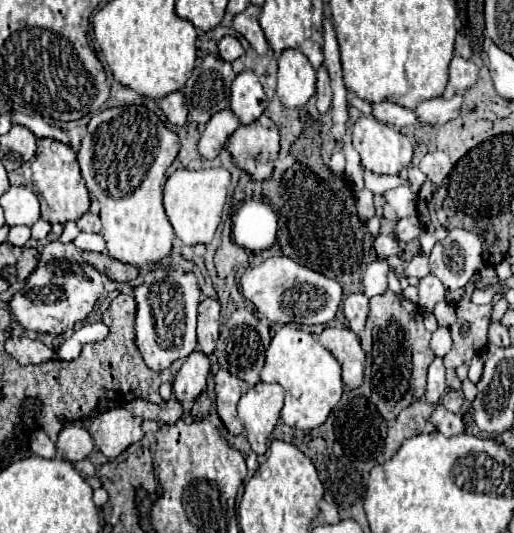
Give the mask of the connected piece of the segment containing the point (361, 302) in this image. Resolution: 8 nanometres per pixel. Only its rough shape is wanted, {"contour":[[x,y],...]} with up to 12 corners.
{"contour":[[351,294],[343,300],[349,328],[361,336],[369,316],[369,298]]}

